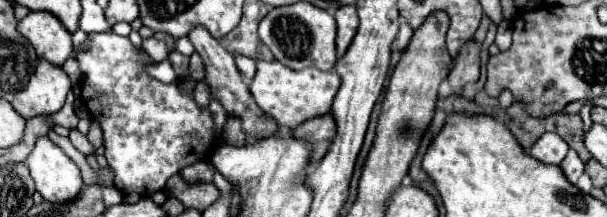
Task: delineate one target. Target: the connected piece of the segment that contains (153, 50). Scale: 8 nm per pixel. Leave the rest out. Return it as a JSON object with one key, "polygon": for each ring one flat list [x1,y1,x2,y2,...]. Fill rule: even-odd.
{"polygon":[[155,36,143,38,143,50,145,50,151,58,155,58,155,62,163,62,163,60,167,60,167,56,169,56,169,46,167,46,165,42,157,40]]}

